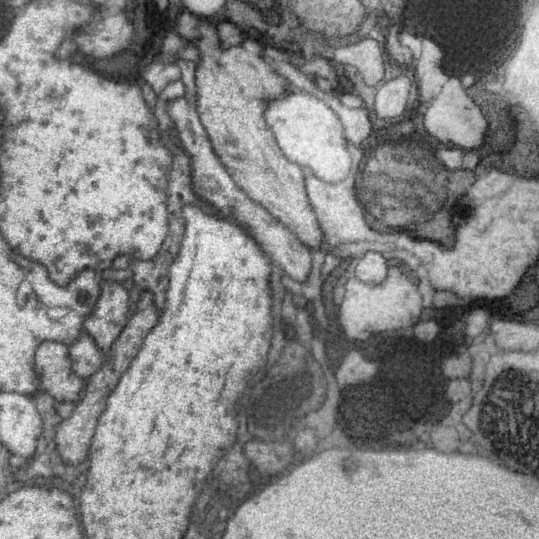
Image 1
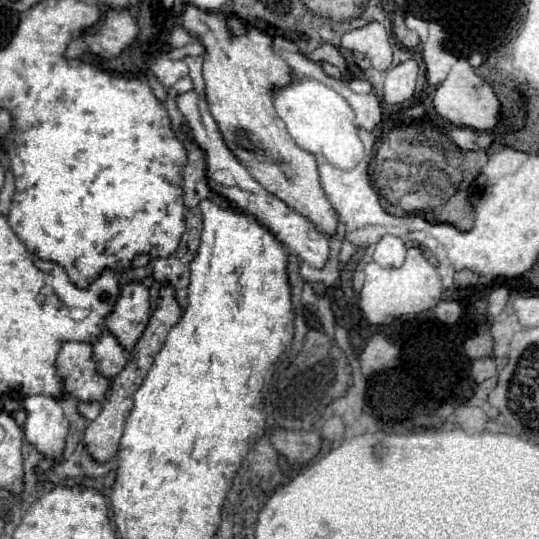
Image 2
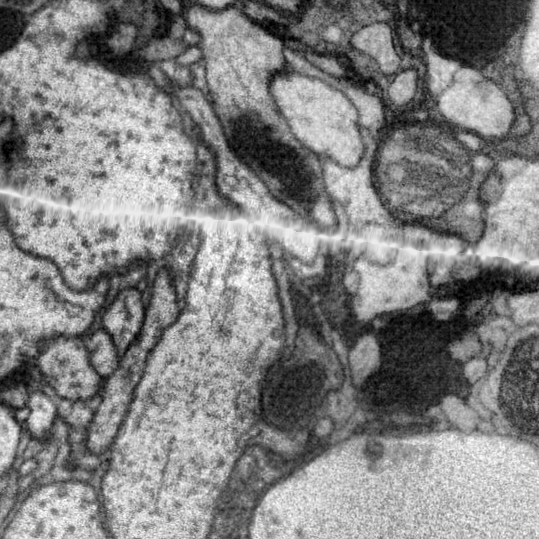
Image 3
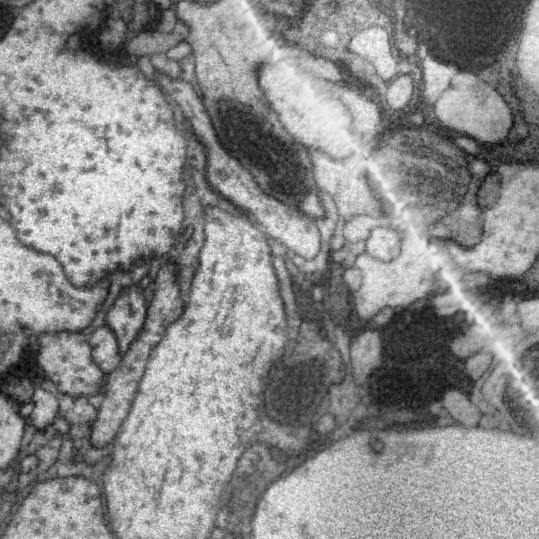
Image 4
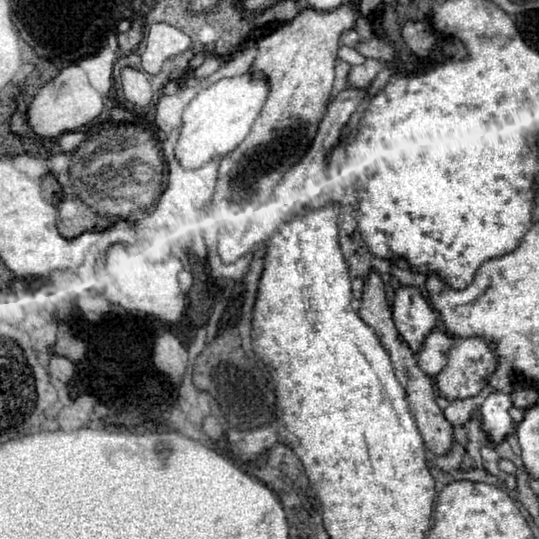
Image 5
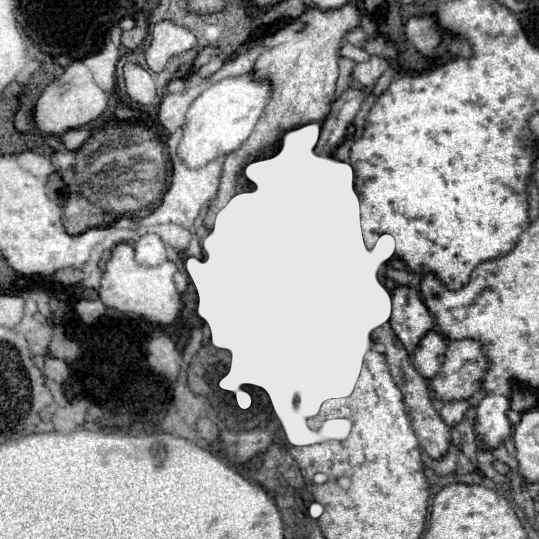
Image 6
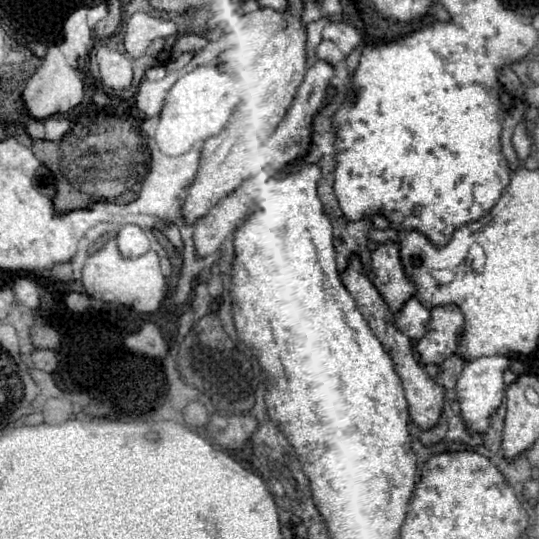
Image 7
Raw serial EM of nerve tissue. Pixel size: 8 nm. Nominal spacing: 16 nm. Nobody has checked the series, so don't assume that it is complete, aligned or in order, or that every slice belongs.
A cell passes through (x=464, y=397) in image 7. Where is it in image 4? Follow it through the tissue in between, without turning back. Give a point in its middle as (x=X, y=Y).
(x=44, y=407)

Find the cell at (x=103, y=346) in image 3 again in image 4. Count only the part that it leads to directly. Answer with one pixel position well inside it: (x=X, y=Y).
(x=104, y=346)

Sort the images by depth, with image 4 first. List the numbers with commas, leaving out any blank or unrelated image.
4, 3, 5, 6, 2, 1, 7

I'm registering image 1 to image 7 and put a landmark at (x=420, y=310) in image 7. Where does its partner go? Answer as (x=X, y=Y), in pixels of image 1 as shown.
(x=79, y=347)

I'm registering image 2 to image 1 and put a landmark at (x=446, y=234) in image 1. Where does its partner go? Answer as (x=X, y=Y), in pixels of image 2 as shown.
(x=463, y=214)

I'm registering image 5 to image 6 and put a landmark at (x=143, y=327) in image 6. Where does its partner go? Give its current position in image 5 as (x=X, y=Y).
(x=147, y=325)

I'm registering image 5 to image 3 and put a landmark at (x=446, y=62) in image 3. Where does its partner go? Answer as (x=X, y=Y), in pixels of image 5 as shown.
(x=94, y=63)

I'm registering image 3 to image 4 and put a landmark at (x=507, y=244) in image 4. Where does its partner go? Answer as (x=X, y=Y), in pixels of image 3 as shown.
(x=509, y=242)

